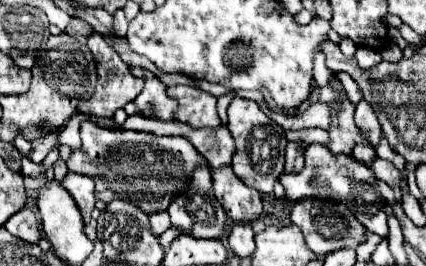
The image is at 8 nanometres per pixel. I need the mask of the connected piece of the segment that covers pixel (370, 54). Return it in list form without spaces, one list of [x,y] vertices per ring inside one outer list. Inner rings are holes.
[[[357,49],[355,57],[357,57],[361,69],[371,69],[371,67],[375,67],[375,65],[379,65],[383,61],[381,53],[377,49]]]

